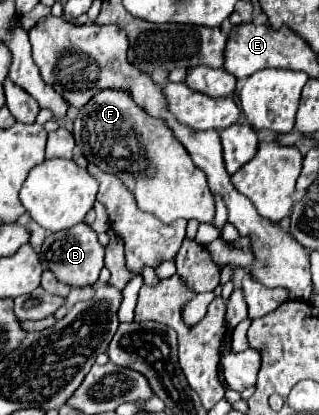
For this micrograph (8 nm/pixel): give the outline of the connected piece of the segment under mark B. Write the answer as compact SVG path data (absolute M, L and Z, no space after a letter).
M77 223L75 227L69 227L67 231L49 233L45 237L43 249L41 249L41 261L47 269L55 273L55 277L69 285L91 285L97 281L99 271L103 269L103 245L97 241L97 233L87 223Z

